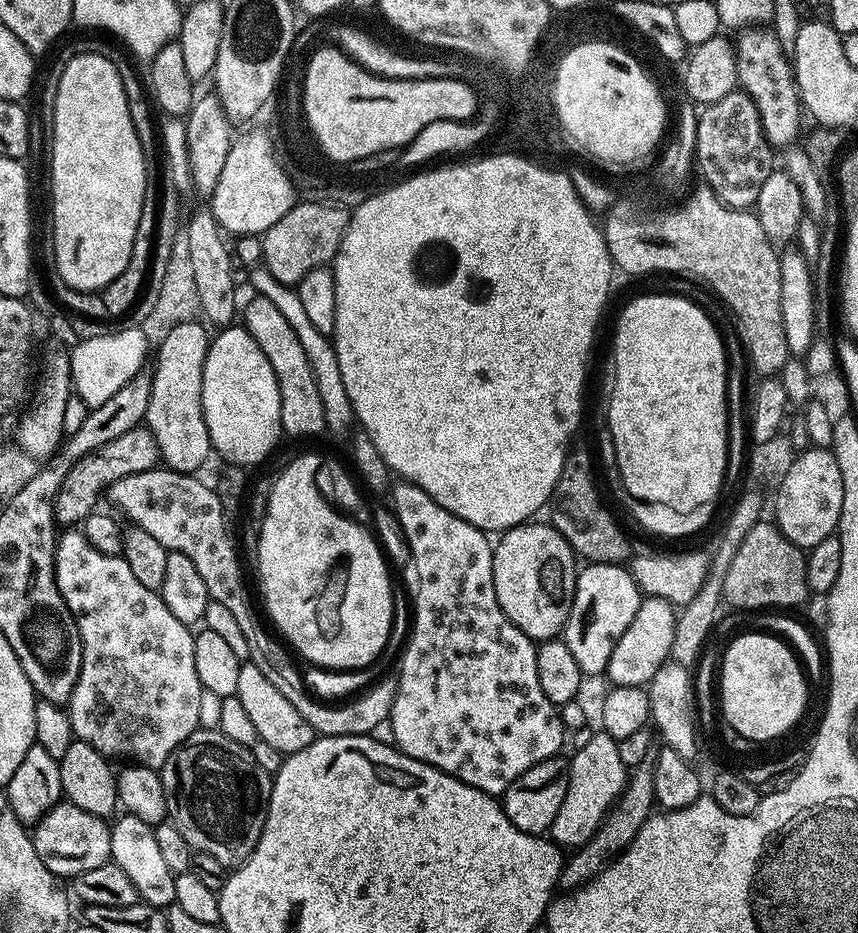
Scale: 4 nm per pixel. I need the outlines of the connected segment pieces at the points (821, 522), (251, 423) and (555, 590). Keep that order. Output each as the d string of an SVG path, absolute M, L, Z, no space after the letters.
M811 446L795 457L789 470L778 481L776 517L780 533L794 546L807 550L818 546L822 538L833 535L840 527L842 514L842 470L828 448Z
M224 326L217 332L220 333L211 337L202 370L202 410L206 418L206 430L210 434L215 455L225 456L229 465L260 464L275 450L276 443L282 437L278 378L274 378L274 370L270 362L266 362L262 346L258 346L247 328Z
M525 522L503 533L495 541L492 565L494 594L498 594L502 614L506 614L522 634L543 642L557 639L564 631L576 593L578 557L569 546L568 539L551 523L536 523Z

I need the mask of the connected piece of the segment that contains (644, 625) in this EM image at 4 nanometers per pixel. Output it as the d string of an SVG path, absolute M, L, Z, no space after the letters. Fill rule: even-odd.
M657 596L641 599L638 614L634 614L634 622L626 626L626 634L618 638L614 654L610 654L606 676L615 687L638 688L651 684L654 674L658 674L662 665L669 663L677 615L677 609L668 600Z

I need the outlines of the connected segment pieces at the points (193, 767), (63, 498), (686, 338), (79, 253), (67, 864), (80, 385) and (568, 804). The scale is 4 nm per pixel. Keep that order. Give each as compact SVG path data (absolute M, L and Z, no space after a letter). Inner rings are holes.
M204 726L190 738L186 738L184 744L179 744L174 754L166 758L159 774L168 803L170 822L176 827L178 834L186 838L189 848L211 854L229 870L235 870L245 864L262 834L273 781L269 772L262 770L262 766L258 766L258 762L252 757L252 749L238 746L238 742L230 742L230 738L226 738L218 730L212 729L211 732Z
M146 426L126 430L122 438L114 438L114 442L106 442L106 446L86 454L72 467L70 474L66 474L62 486L56 491L54 514L57 525L79 525L97 507L96 495L99 492L101 495L108 485L118 482L118 478L126 478L130 474L150 470L160 463L160 448L156 445L154 434Z
M640 296L632 300L620 312L616 320L616 337L612 340L612 393L608 396L608 420L606 427L614 438L614 450L618 458L616 472L622 488L630 488L638 496L651 500L663 500L678 509L690 509L708 500L724 485L724 471L728 468L728 360L724 357L724 344L720 332L712 320L692 300L684 296Z
M77 51L75 56L70 57L59 79L57 96L50 105L50 112L52 112L52 128L50 127L50 154L52 152L50 223L53 226L54 258L56 259L54 271L61 276L63 282L66 282L66 286L76 291L99 293L110 282L114 282L114 278L118 278L118 274L122 274L122 270L126 270L126 262L130 262L134 234L138 230L138 218L142 214L142 202L146 190L150 187L148 164L144 161L147 160L146 153L142 150L140 139L134 130L134 122L130 118L130 106L126 102L126 90L122 90L122 78L118 74L114 62L108 61L100 51Z
M67 802L53 805L35 823L31 837L38 850L38 858L42 858L46 870L50 870L58 878L71 878L86 870L95 870L97 866L109 863L112 854L112 829L109 821L103 816L95 816Z
M144 328L118 330L118 334L102 334L99 338L86 338L70 348L68 361L72 371L72 386L75 395L86 402L89 409L110 402L134 374L138 374L150 360L148 333Z
M596 730L590 742L582 749L573 751L568 760L566 798L562 798L558 814L554 814L554 822L550 829L551 839L564 850L589 840L608 815L609 808L624 791L629 775L630 769L622 762L622 754L618 754L617 740L603 730Z

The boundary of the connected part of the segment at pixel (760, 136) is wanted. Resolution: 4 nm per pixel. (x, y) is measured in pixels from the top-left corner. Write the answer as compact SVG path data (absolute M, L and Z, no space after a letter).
M737 90L726 94L726 98L718 98L718 102L707 105L697 115L697 142L695 150L694 168L703 183L710 189L723 204L729 208L751 209L755 205L762 189L762 184L769 176L770 166L774 149L764 136L762 122L754 102L745 94L743 90Z

